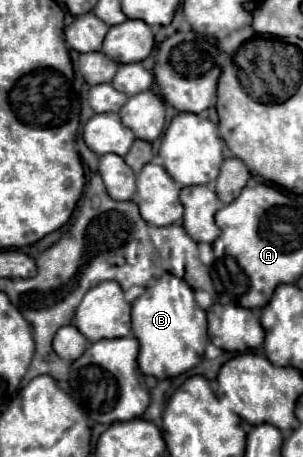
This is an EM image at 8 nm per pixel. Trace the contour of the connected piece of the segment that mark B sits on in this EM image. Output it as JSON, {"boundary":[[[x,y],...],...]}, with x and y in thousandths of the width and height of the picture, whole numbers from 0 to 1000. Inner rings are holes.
{"boundary":[[[538,600],[512,626],[485,630],[446,661],[439,661],[439,678],[432,678],[432,696],[439,696],[439,735],[459,744],[459,805],[472,818],[485,823],[512,823],[518,832],[545,832],[545,827],[571,827],[591,823],[617,810],[630,810],[677,770],[677,753],[683,753],[683,700],[677,700],[677,683],[644,665],[637,652],[637,635],[630,626],[597,613],[578,608],[564,600]]]}

